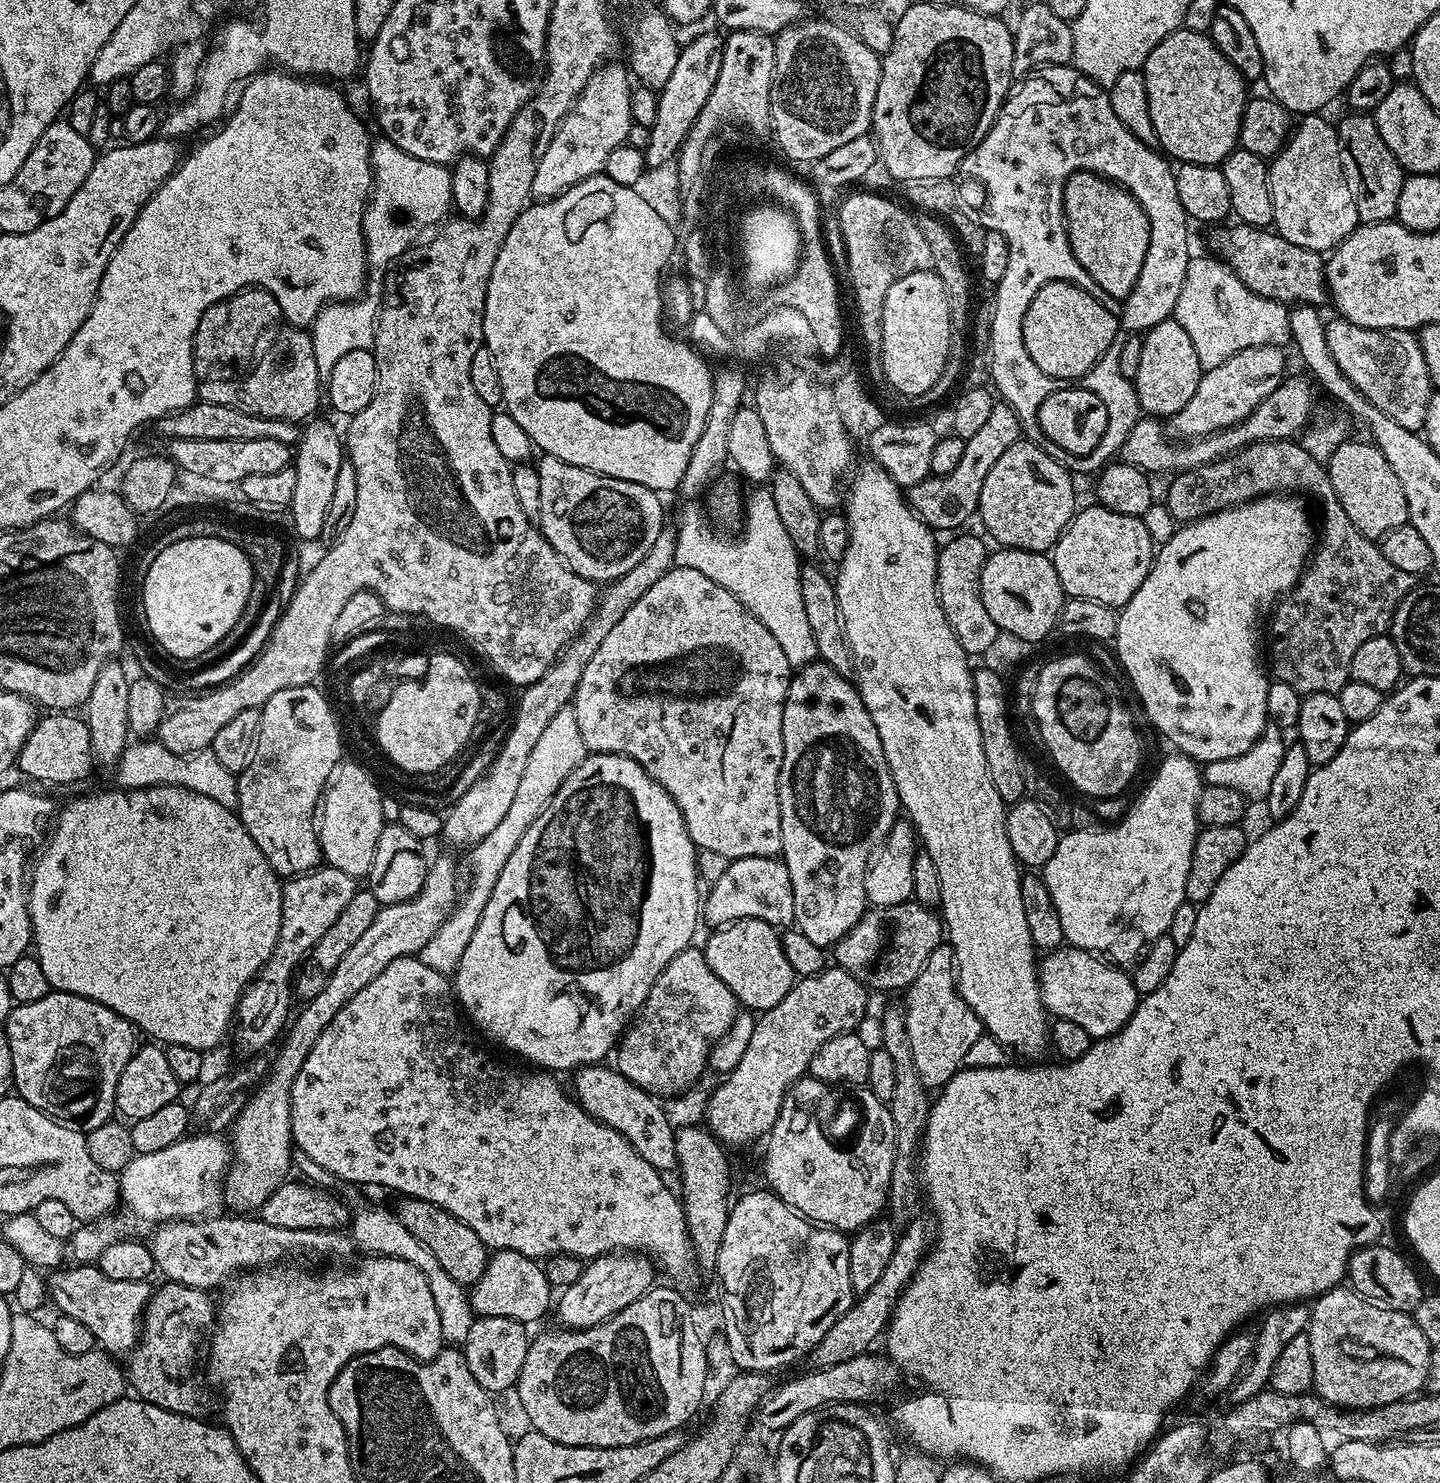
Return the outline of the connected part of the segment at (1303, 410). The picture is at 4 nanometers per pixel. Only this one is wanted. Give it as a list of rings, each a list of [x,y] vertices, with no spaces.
[[[1300,376],[1294,377],[1293,380],[1292,377],[1285,379],[1284,383],[1274,390],[1274,394],[1264,399],[1242,422],[1238,422],[1233,428],[1216,432],[1213,436],[1201,436],[1194,440],[1172,442],[1176,444],[1164,444],[1165,425],[1163,428],[1160,425],[1163,423],[1156,418],[1141,418],[1124,439],[1124,445],[1120,447],[1118,453],[1119,459],[1149,474],[1155,474],[1155,472],[1175,474],[1221,460],[1223,456],[1237,452],[1247,444],[1257,444],[1259,440],[1290,440],[1299,437],[1314,416],[1312,413],[1313,385],[1307,379],[1305,380]]]

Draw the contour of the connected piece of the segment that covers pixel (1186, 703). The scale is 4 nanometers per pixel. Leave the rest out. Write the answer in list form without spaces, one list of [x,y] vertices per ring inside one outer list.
[[[1273,494],[1271,496],[1259,496],[1256,500],[1247,500],[1245,504],[1235,504],[1233,508],[1223,508],[1222,511],[1215,512],[1209,516],[1203,516],[1201,520],[1194,520],[1185,523],[1183,526],[1177,527],[1174,538],[1170,538],[1170,542],[1159,545],[1155,549],[1152,568],[1146,574],[1146,578],[1142,582],[1142,586],[1138,586],[1138,590],[1130,598],[1130,602],[1119,609],[1116,618],[1116,638],[1114,641],[1114,653],[1120,662],[1123,675],[1132,683],[1134,691],[1140,694],[1140,704],[1144,707],[1144,712],[1148,715],[1148,720],[1173,744],[1177,753],[1190,757],[1192,760],[1199,762],[1201,765],[1209,764],[1210,762],[1218,762],[1222,758],[1238,758],[1238,754],[1246,754],[1246,750],[1250,750],[1250,746],[1254,746],[1254,742],[1264,732],[1265,728],[1269,727],[1270,721],[1266,714],[1266,690],[1270,683],[1269,673],[1266,671],[1266,664],[1260,661],[1260,619],[1267,617],[1269,613],[1275,609],[1278,601],[1287,596],[1292,588],[1300,581],[1301,574],[1304,573],[1305,567],[1314,551],[1314,520],[1308,517],[1308,512],[1304,509],[1305,501],[1296,494]]]

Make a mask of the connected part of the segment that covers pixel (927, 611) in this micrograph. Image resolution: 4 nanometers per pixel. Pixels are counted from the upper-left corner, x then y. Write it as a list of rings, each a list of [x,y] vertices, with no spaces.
[[[867,463],[860,469],[857,467],[851,473],[850,483],[846,488],[846,503],[843,505],[842,511],[850,526],[850,546],[846,546],[846,554],[842,554],[842,558],[838,562],[837,568],[840,569],[834,572],[838,610],[842,614],[846,638],[852,651],[852,659],[855,661],[854,676],[858,681],[860,697],[870,718],[874,718],[874,726],[878,726],[878,738],[882,738],[882,750],[886,754],[886,762],[890,766],[890,774],[894,778],[901,809],[914,825],[923,851],[928,852],[930,858],[934,858],[934,866],[938,866],[938,879],[942,881],[942,894],[938,908],[942,913],[947,943],[952,946],[959,994],[968,1003],[970,1010],[974,1010],[974,1014],[978,1014],[978,1018],[984,1023],[987,1035],[998,1038],[1005,1048],[1011,1050],[1015,1055],[1016,1052],[1020,1055],[1017,1057],[1040,1058],[1043,1057],[1040,1055],[1043,1054],[1044,1048],[1046,1052],[1050,1044],[1050,1016],[1040,997],[1038,949],[1030,938],[1030,926],[1026,923],[1026,906],[1022,906],[1022,888],[1020,886],[1022,868],[1010,846],[1010,838],[1006,838],[1006,805],[998,794],[998,790],[994,790],[994,782],[990,782],[990,770],[986,766],[986,750],[982,750],[982,730],[978,730],[978,714],[974,706],[973,669],[968,668],[970,657],[962,650],[958,638],[954,638],[954,630],[950,630],[950,622],[946,622],[946,614],[942,614],[942,606],[938,602],[936,593],[938,540],[936,544],[935,538],[932,537],[935,536],[933,529],[929,528],[928,523],[913,510],[912,505],[902,495],[900,485],[894,482],[894,478],[890,478],[890,474],[886,474],[886,470],[882,470],[880,464]]]

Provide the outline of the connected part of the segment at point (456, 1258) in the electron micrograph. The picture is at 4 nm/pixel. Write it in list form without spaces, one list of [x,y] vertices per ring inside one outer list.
[[[413,1196],[403,1197],[399,1202],[401,1203],[400,1209],[395,1209],[395,1217],[414,1238],[433,1252],[439,1265],[450,1274],[450,1278],[463,1286],[475,1284],[490,1255],[482,1238],[478,1238],[478,1234],[474,1234],[474,1230],[470,1230],[470,1226],[466,1226],[466,1222],[462,1222],[458,1218],[454,1218],[454,1214],[442,1210],[442,1206],[434,1206],[434,1202],[426,1202]]]

